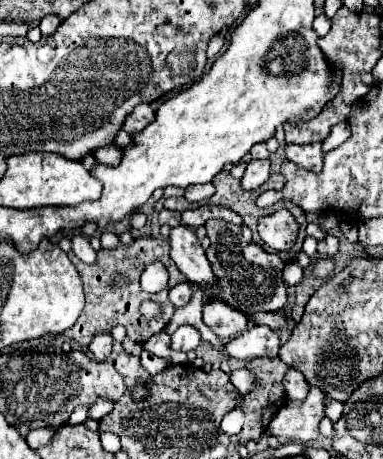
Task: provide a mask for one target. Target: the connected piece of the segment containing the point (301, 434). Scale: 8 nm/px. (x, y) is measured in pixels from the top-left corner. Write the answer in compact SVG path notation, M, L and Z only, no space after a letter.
M310 388L310 394L302 402L286 402L270 422L270 434L296 442L312 442L320 436L318 426L324 414L326 398L318 388Z

